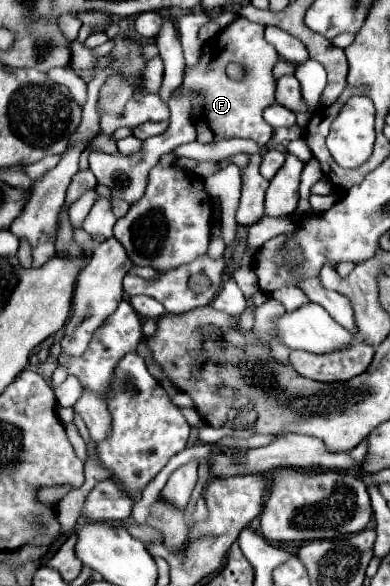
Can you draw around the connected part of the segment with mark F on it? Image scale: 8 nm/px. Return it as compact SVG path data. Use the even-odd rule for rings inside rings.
M237 17L231 25L221 29L213 39L203 43L201 59L189 67L181 87L175 95L193 95L191 121L199 143L215 143L223 139L253 139L259 147L265 147L273 137L273 129L263 119L263 109L275 103L275 77L273 67L279 59L275 47L263 37L265 27L251 23L245 17ZM229 63L243 67L243 75L233 79L225 73Z

